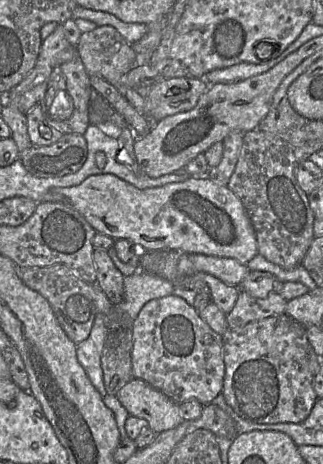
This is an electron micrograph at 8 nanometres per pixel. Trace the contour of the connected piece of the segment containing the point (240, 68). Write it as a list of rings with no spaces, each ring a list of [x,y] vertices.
[[[279,56],[276,59],[271,58],[260,63],[241,62],[225,68],[212,70],[199,79],[206,81],[208,85],[220,82],[237,82],[266,72],[277,63],[279,63]]]

